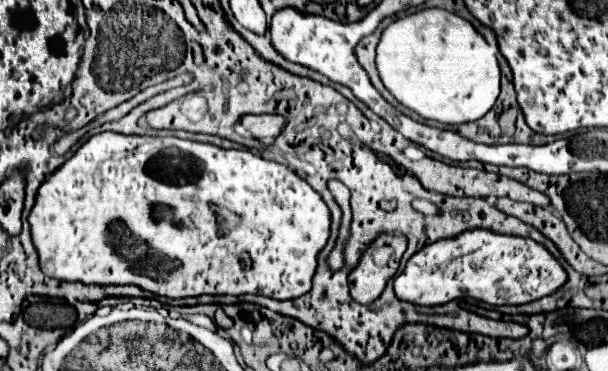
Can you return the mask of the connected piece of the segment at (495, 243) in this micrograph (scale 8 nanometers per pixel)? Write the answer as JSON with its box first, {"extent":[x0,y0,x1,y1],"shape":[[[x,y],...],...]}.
{"extent":[394,228,566,306],"shape":[[[474,228],[420,248],[394,278],[394,292],[400,300],[416,306],[438,306],[456,298],[474,298],[492,306],[520,306],[554,294],[566,280],[562,264],[532,238]]]}

